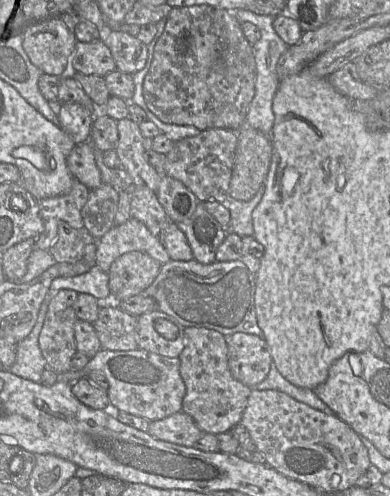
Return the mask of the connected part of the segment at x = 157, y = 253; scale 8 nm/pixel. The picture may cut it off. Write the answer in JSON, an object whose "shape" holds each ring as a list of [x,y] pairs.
{"shape":[[[130,217],[122,224],[115,224],[96,240],[96,264],[108,273],[113,261],[130,251],[147,253],[161,265],[171,260],[159,236],[153,235],[142,222]]]}

